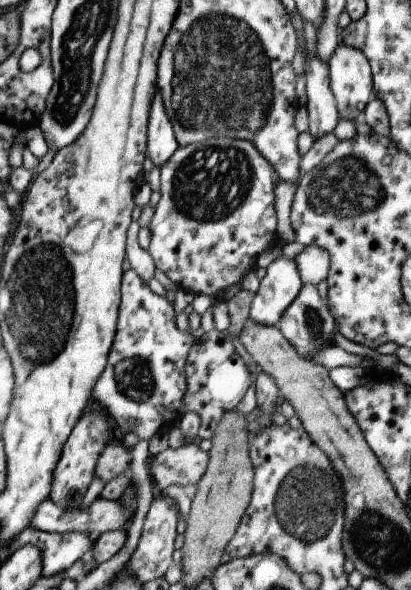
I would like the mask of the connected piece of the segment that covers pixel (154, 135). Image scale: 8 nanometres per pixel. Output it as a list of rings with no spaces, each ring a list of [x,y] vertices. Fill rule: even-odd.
[[[159,93],[151,103],[147,125],[147,150],[145,155],[153,167],[160,167],[179,146],[175,140],[172,126],[162,109]]]

